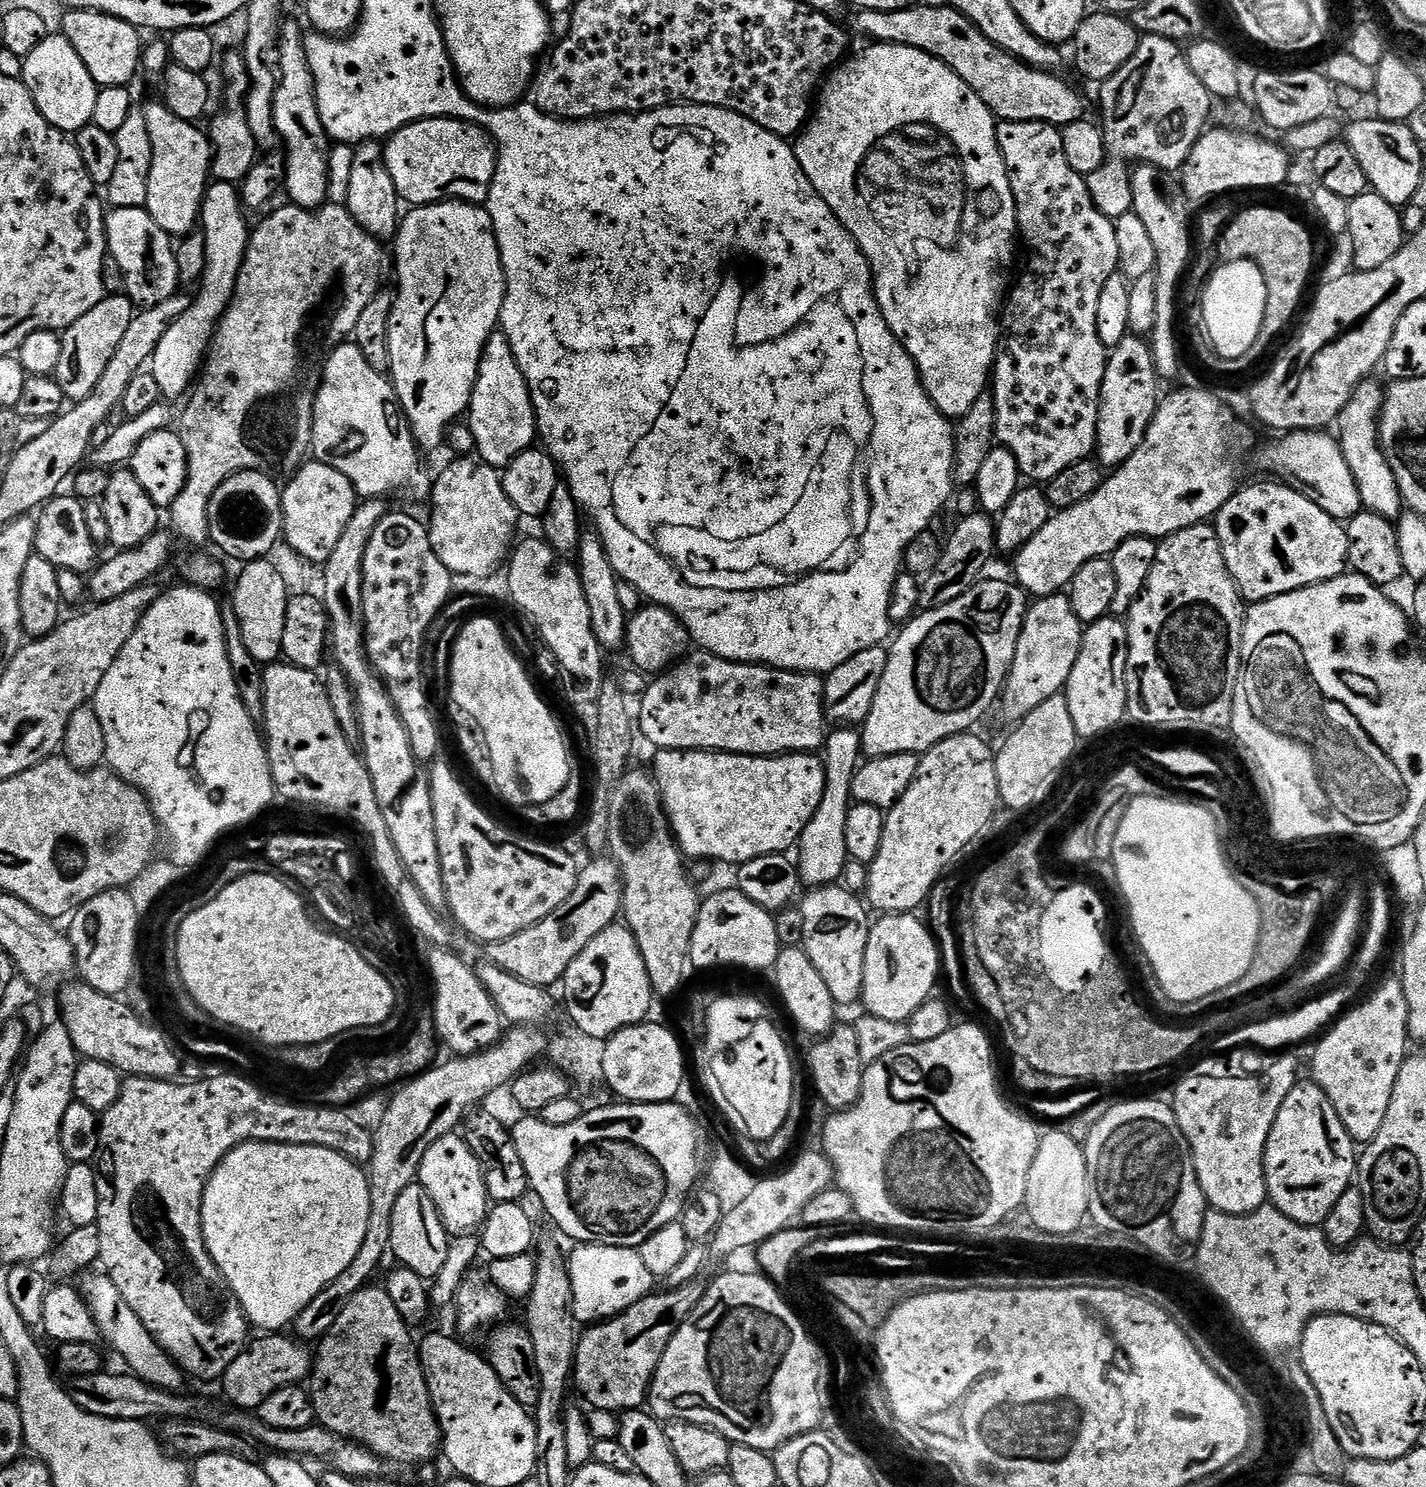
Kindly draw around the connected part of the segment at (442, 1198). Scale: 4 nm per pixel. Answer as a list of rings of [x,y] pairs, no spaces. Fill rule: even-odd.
[[[453,1134],[438,1138],[438,1142],[434,1142],[430,1150],[426,1150],[420,1163],[418,1182],[426,1190],[426,1194],[434,1198],[434,1206],[438,1206],[444,1229],[452,1236],[475,1233],[478,1228],[477,1221],[483,1222],[487,1218],[490,1197],[484,1171],[480,1159],[463,1135]],[[471,1216],[477,1216],[476,1224],[468,1220]]]

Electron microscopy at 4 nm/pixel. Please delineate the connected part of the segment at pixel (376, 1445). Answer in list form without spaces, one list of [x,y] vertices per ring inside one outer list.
[[[384,1287],[363,1288],[350,1298],[338,1322],[334,1322],[319,1341],[320,1349],[315,1349],[310,1373],[310,1395],[318,1423],[342,1438],[369,1448],[386,1462],[392,1463],[393,1460],[396,1464],[424,1464],[438,1456],[442,1448],[440,1422],[432,1408],[420,1349],[417,1341],[412,1341],[412,1332]]]

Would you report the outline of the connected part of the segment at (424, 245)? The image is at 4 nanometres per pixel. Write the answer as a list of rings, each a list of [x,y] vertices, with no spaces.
[[[462,200],[451,202],[433,202],[421,204],[411,209],[412,213],[405,215],[399,221],[398,231],[394,237],[396,244],[396,288],[394,287],[394,299],[392,301],[392,313],[390,314],[390,330],[388,331],[388,353],[390,354],[390,379],[393,388],[396,389],[396,399],[404,419],[412,427],[412,437],[421,449],[436,448],[447,437],[448,429],[457,423],[467,413],[468,403],[472,401],[472,391],[478,378],[480,359],[484,353],[486,342],[492,333],[497,331],[500,322],[500,310],[504,301],[504,267],[500,261],[498,242],[494,234],[492,219],[487,207],[479,204],[470,204]]]

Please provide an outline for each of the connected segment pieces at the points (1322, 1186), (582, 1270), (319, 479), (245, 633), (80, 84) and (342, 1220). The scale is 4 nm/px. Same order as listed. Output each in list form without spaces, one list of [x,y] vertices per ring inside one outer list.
[[[1297,1082],[1286,1094],[1278,1118],[1268,1135],[1264,1151],[1264,1173],[1271,1207],[1299,1224],[1323,1225],[1338,1198],[1353,1187],[1358,1172],[1358,1148],[1342,1126],[1334,1102],[1317,1084]]]
[[[581,1243],[573,1248],[576,1249],[567,1257],[567,1266],[573,1286],[573,1314],[581,1325],[591,1326],[619,1316],[653,1291],[654,1277],[650,1270],[646,1270],[646,1262],[642,1262],[639,1250]]]
[[[310,460],[302,464],[290,479],[292,480],[288,485],[283,485],[280,496],[280,504],[283,506],[283,539],[303,561],[311,562],[313,560],[317,566],[323,565],[330,558],[334,546],[338,546],[338,542],[342,538],[342,530],[348,525],[350,518],[357,510],[356,487],[352,485],[350,478],[346,478],[346,474],[317,460]]]
[[[268,558],[247,561],[241,568],[244,569],[236,580],[236,593],[230,600],[230,607],[238,614],[238,622],[242,626],[242,642],[246,642],[246,650],[254,654],[260,665],[267,666],[279,661],[282,656],[282,629],[286,627],[289,592],[286,583]]]
[[[49,34],[45,40],[38,42],[38,46],[34,46],[34,50],[30,50],[30,54],[24,57],[22,79],[31,90],[42,118],[46,118],[52,128],[65,134],[75,134],[92,123],[100,88],[94,78],[90,78],[86,62],[78,58],[78,50],[74,50],[62,34]]]
[[[254,1140],[250,1144],[240,1144],[233,1152],[226,1154],[226,1158],[214,1170],[214,1174],[208,1179],[208,1185],[204,1191],[204,1201],[202,1202],[202,1230],[204,1231],[204,1241],[208,1247],[208,1253],[214,1258],[214,1262],[218,1266],[218,1270],[222,1270],[222,1274],[226,1278],[226,1282],[234,1290],[234,1294],[238,1298],[238,1302],[242,1306],[242,1310],[248,1316],[248,1323],[253,1329],[261,1328],[259,1331],[264,1334],[276,1334],[287,1326],[295,1325],[298,1314],[302,1314],[302,1310],[306,1310],[306,1306],[310,1306],[310,1302],[314,1302],[314,1298],[318,1298],[318,1294],[322,1294],[322,1290],[326,1286],[330,1286],[330,1282],[334,1282],[334,1278],[338,1278],[338,1274],[342,1274],[342,1270],[346,1270],[346,1266],[350,1266],[350,1262],[354,1262],[354,1257],[358,1255],[358,1249],[362,1247],[362,1238],[366,1238],[366,1222],[370,1222],[370,1190],[368,1189],[368,1178],[365,1169],[359,1164],[355,1164],[353,1160],[347,1160],[342,1154],[338,1154],[334,1150],[326,1150],[322,1146],[306,1146],[305,1144],[267,1144],[261,1140]]]

